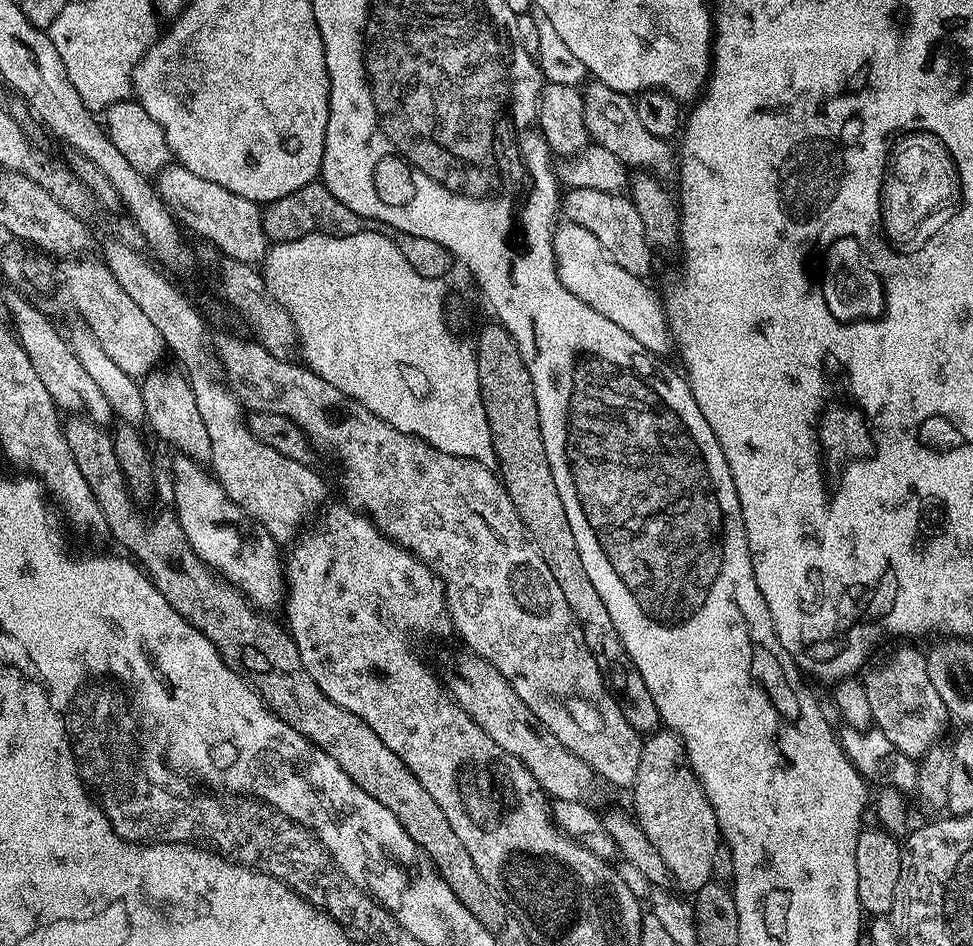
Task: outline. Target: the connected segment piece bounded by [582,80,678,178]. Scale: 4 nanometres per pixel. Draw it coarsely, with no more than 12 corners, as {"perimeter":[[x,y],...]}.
{"perimeter":[[585,83],[589,141],[665,178],[678,160],[650,135],[629,93]]}

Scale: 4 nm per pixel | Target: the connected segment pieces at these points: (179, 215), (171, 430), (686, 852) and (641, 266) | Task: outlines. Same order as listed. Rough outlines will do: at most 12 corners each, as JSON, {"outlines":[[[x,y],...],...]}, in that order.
{"outlines":[[[175,162],[154,183],[177,221],[251,265],[261,205]],[[183,371],[140,380],[144,419],[179,455],[207,465],[210,433]],[[674,732],[644,740],[634,819],[681,893],[712,880],[718,818]],[[568,188],[564,220],[641,278],[654,249],[627,195]]]}

